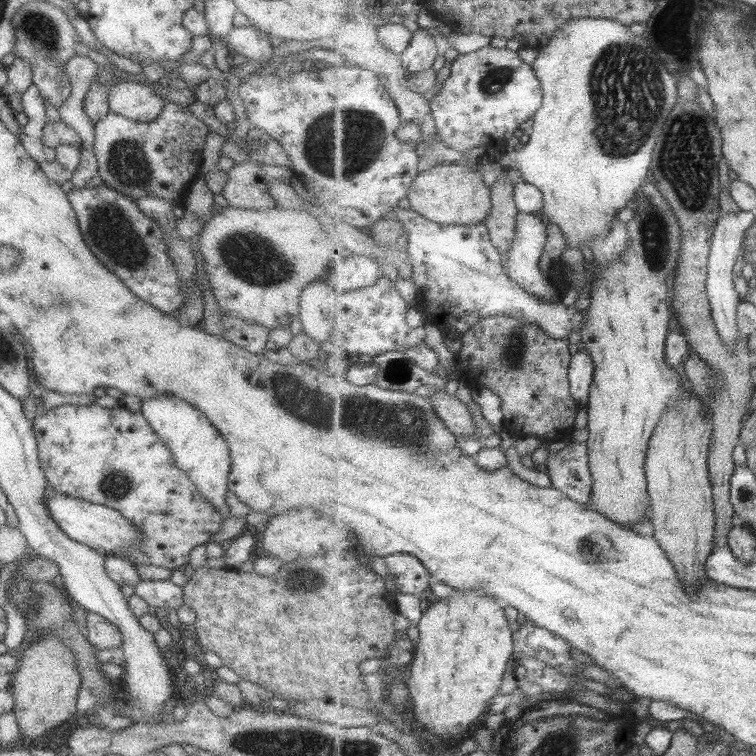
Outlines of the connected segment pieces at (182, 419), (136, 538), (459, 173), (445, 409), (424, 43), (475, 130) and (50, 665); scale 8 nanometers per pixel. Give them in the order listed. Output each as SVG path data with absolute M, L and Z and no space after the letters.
M158 396L150 400L142 400L141 412L148 425L166 444L172 452L176 466L186 472L186 476L194 482L198 492L212 503L216 510L222 513L225 521L230 518L230 508L226 505L226 492L231 470L230 448L228 442L222 438L198 408L178 396Z
M53 488L53 492L46 496L46 507L50 511L50 517L58 523L64 534L96 551L113 554L116 550L128 550L130 546L142 540L142 533L136 529L136 525L132 525L120 511L103 504L94 504L72 496L62 496Z
M441 164L422 172L409 192L412 210L429 220L443 225L477 225L484 223L494 211L493 187L486 186L484 176L460 166L460 164Z
M441 391L429 398L438 412L438 416L446 422L445 426L450 428L450 431L458 436L476 436L482 438L478 434L474 416L470 412L470 408L464 402L461 402L458 397L449 394L447 391Z
M428 28L415 32L412 45L402 55L403 63L410 75L426 71L436 64L438 60L436 39L436 36L430 35Z
M491 45L478 52L460 55L452 68L452 76L444 84L444 89L435 93L432 98L433 113L443 140L451 148L464 153L483 147L488 157L494 157L495 161L510 151L508 142L514 138L516 130L532 116L535 117L544 102L545 88L534 65L524 62L518 51Z
M39 637L37 642L31 642L26 650L19 653L19 658L19 667L11 681L15 701L12 711L16 714L21 734L30 738L32 744L41 745L38 738L46 736L77 713L81 675L71 651L57 637Z

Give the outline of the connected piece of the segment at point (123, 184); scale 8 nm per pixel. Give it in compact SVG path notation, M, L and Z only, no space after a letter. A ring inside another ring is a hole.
M168 103L168 110L162 110L160 116L152 122L138 122L109 112L95 124L95 142L92 152L99 165L98 176L104 181L105 186L131 199L156 196L173 205L182 206L188 187L200 175L204 144L209 133L209 128L203 121L192 114L188 107L177 103Z

